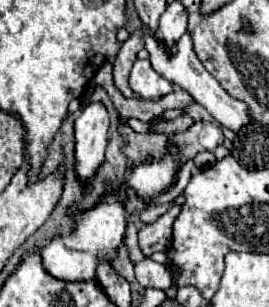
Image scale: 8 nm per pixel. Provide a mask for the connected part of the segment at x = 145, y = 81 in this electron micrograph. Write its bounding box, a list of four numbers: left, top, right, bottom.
[130,60,172,100]

